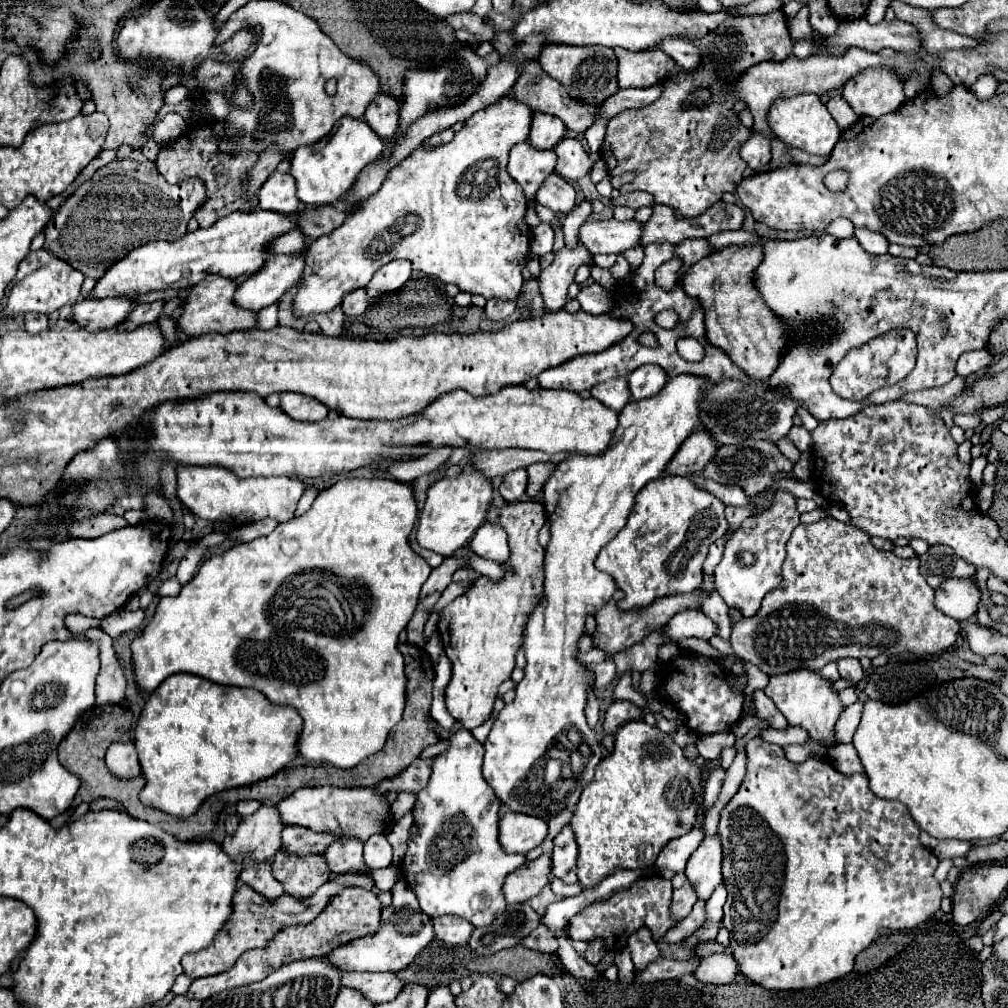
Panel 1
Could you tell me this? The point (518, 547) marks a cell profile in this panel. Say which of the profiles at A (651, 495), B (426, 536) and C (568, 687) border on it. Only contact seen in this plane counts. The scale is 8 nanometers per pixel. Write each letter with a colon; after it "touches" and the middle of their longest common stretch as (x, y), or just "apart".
A: apart
B: touches (487, 512)
C: touches (537, 600)

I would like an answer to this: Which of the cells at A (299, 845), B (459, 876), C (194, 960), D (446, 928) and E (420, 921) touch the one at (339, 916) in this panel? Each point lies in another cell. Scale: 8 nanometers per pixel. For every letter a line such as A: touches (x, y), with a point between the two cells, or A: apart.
A: apart
B: apart
C: touches (285, 928)
D: apart
E: touches (359, 938)

